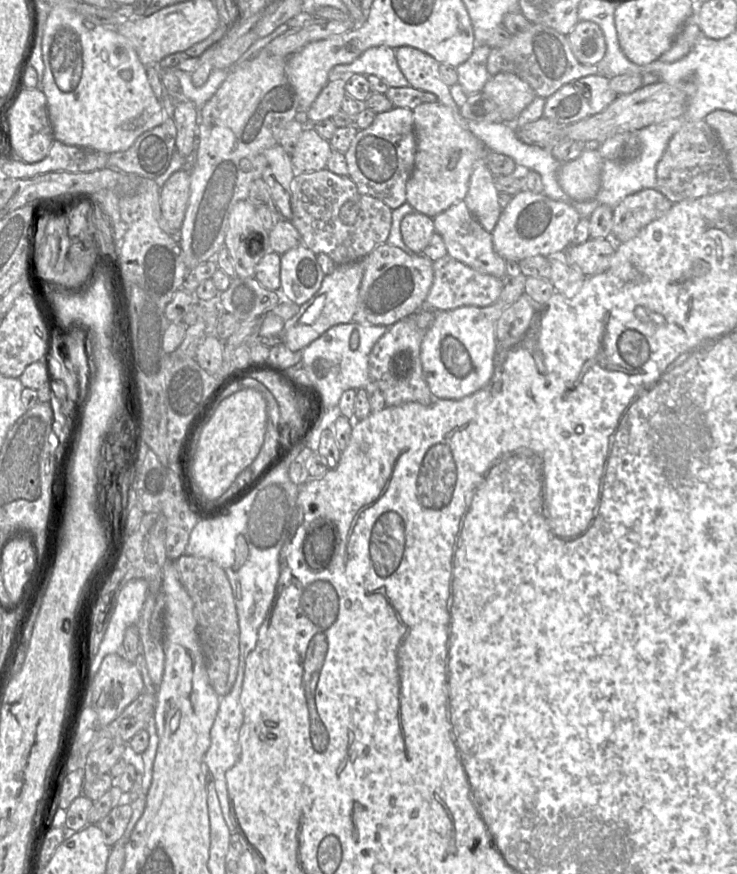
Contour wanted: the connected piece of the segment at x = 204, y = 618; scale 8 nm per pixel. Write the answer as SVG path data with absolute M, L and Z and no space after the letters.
M184 553L174 561L180 582L193 602L196 633L210 685L221 698L236 680L239 665L239 626L230 583L215 562Z

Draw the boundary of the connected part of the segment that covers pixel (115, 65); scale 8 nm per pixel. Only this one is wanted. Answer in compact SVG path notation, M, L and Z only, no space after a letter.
M55 7L48 14L42 38L43 93L55 140L107 154L126 151L141 134L169 117L150 86L146 66L116 28L95 25L65 7Z

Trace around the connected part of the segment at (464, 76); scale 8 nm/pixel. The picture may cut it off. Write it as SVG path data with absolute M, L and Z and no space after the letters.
M487 44L477 45L469 59L456 68L458 83L463 87L467 96L482 91L491 77L487 71L490 51L491 47Z

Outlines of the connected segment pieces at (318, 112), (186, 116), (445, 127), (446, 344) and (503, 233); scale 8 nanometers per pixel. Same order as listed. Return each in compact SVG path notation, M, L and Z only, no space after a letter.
M343 79L328 81L307 110L307 116L311 123L316 124L325 119L331 119L341 110L346 94L345 83L346 81Z
M189 100L176 102L173 118L177 128L176 150L182 156L188 157L198 135L196 105Z
M439 101L422 103L415 107L413 109L413 121L414 130L416 134L417 151L415 155L414 169L406 184L406 202L408 202L415 211L425 214L431 218L434 218L436 215L448 209L451 205L464 200L469 189L469 182L474 168L474 164L478 159L485 159L488 149L486 148L484 143L480 139L478 139L469 129L462 128L455 121L451 110Z
M524 275L508 278L498 299L486 307L462 306L439 313L421 342L420 359L425 380L435 399L461 399L491 380L496 362L496 323L503 311L524 294Z
M524 190L516 194L501 211L496 227L491 232L496 252L505 260L520 260L566 251L572 245L575 229L582 217L568 203L556 201L542 193Z

